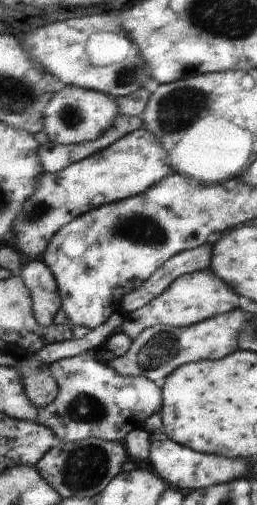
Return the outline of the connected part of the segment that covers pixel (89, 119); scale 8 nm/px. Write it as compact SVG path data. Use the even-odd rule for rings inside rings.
M69 85L63 91L59 91L53 97L51 105L47 107L45 112L45 129L43 129L43 132L47 134L47 137L54 144L71 145L87 143L95 141L99 136L102 136L114 124L115 117L118 115L119 105L115 98L105 93Z

